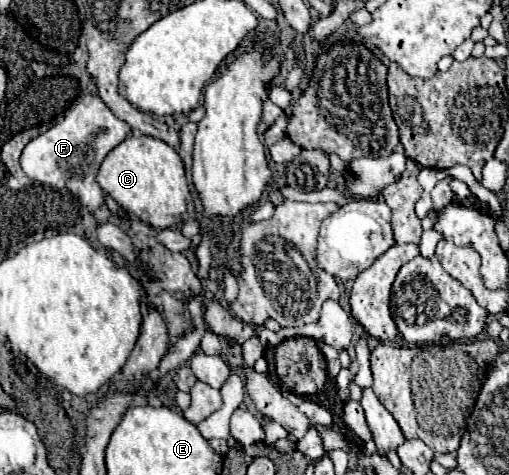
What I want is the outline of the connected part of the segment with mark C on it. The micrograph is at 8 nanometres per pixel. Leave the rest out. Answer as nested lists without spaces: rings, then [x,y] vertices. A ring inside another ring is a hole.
[[[130,134],[114,150],[108,152],[100,164],[96,182],[126,212],[136,214],[142,222],[156,230],[170,228],[188,218],[188,204],[192,196],[186,184],[182,160],[172,146],[158,138]]]

